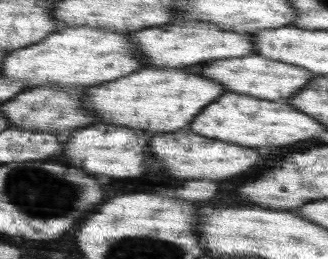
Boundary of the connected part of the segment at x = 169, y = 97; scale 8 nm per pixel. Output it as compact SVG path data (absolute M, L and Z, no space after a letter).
M151 67L141 69L123 77L121 81L111 81L109 85L91 87L85 93L84 107L93 111L97 121L115 123L131 129L147 129L147 131L177 131L199 113L199 109L213 103L217 97L225 93L221 83L209 81L199 73L189 73L185 69L167 69L167 67Z

